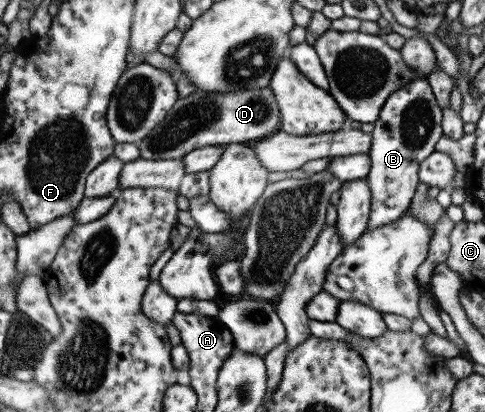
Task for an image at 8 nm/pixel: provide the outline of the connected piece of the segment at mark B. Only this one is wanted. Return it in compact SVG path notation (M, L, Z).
M424 79L409 82L387 97L370 134L371 145L367 153L370 168L366 175L370 212L366 229L393 223L393 220L404 214L419 183L419 164L434 152L434 145L443 134L441 119L442 111L434 99L431 87Z

